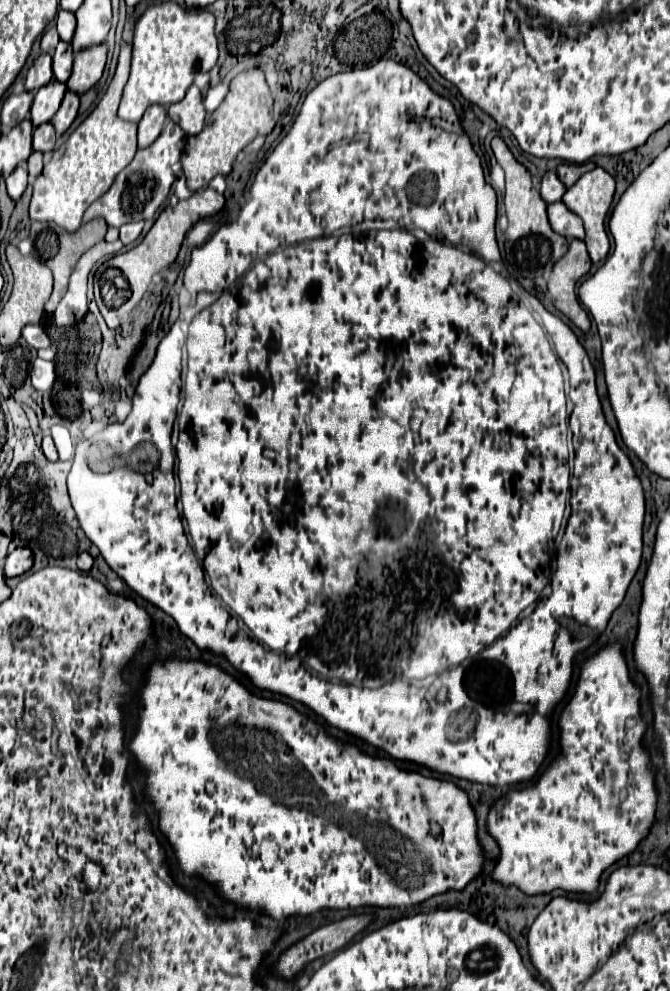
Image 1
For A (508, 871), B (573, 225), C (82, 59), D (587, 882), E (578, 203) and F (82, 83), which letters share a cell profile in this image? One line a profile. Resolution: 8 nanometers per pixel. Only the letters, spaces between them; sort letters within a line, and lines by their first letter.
A D
B
C F
E

